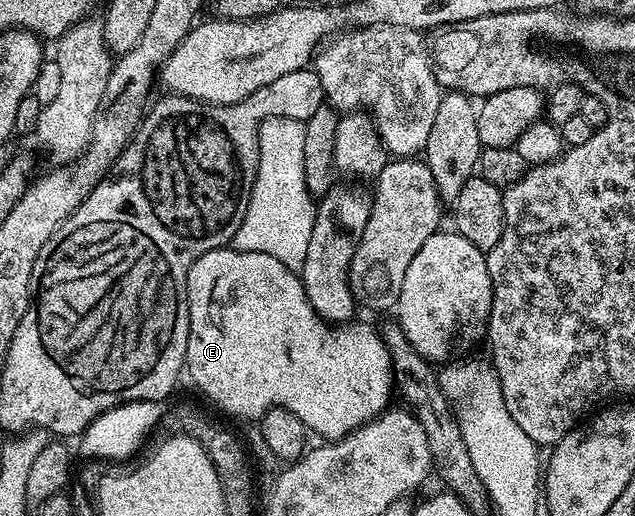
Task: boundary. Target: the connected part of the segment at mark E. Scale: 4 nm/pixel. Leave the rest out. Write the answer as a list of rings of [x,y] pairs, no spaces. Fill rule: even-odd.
[[[234,248],[205,252],[205,256],[197,259],[187,273],[187,307],[189,308],[191,331],[187,341],[186,377],[189,376],[195,381],[196,388],[213,405],[220,406],[225,413],[232,414],[235,418],[258,420],[263,417],[266,410],[273,406],[280,406],[293,412],[293,416],[297,416],[297,420],[301,420],[301,424],[305,424],[312,435],[320,434],[320,439],[334,440],[351,434],[354,430],[364,426],[366,422],[372,422],[392,405],[391,394],[393,395],[395,374],[391,370],[391,357],[387,346],[383,343],[382,333],[378,329],[374,330],[367,322],[359,322],[360,320],[352,320],[346,324],[324,322],[309,304],[302,277],[296,271],[285,268],[285,264],[281,264],[281,260],[277,260],[265,252],[245,252]]]

